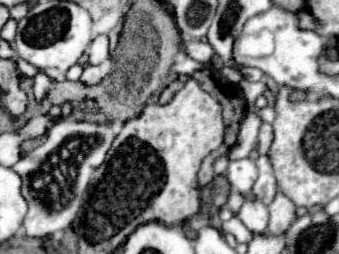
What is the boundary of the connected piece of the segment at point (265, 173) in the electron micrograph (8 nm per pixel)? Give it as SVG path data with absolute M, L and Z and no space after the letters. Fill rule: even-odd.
M260 156L256 160L258 166L258 180L252 188L254 198L258 198L264 204L270 204L276 196L276 180L274 180L274 172L272 172L272 164L268 160L268 156Z

